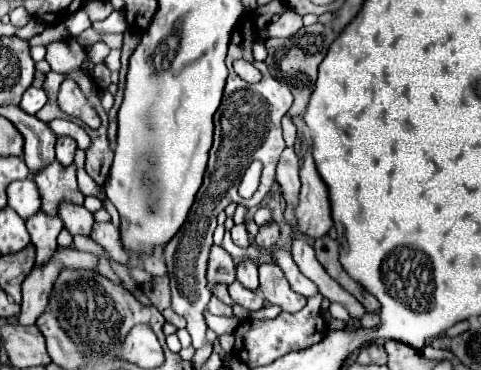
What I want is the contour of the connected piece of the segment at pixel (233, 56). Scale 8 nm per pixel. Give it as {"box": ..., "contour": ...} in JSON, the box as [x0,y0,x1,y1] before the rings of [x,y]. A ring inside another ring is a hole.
{"box":[164,16,292,350],"contour":[[[246,16],[230,40],[230,48],[226,56],[226,66],[230,70],[230,76],[228,76],[222,104],[214,116],[214,144],[210,148],[210,160],[208,160],[208,168],[204,174],[204,182],[196,194],[194,206],[190,208],[188,220],[184,222],[180,232],[172,238],[172,242],[164,246],[164,258],[168,266],[170,288],[172,288],[172,308],[176,314],[186,318],[188,322],[186,330],[190,332],[192,346],[196,350],[208,344],[206,340],[208,326],[204,320],[204,310],[210,300],[210,290],[206,286],[206,262],[208,262],[208,252],[212,246],[212,234],[216,228],[216,216],[232,202],[244,204],[246,208],[260,206],[260,202],[270,194],[276,182],[276,164],[278,164],[280,152],[284,150],[280,118],[292,106],[290,88],[284,82],[276,80],[274,76],[262,76],[258,84],[248,84],[232,70],[232,62],[238,58],[244,58],[252,62],[262,74],[266,74],[266,64],[256,64],[252,58],[254,40],[256,40],[256,30],[254,30],[252,18]],[[254,160],[260,160],[264,164],[262,180],[260,180],[258,192],[250,200],[244,200],[238,194],[238,186],[246,168]]]}

